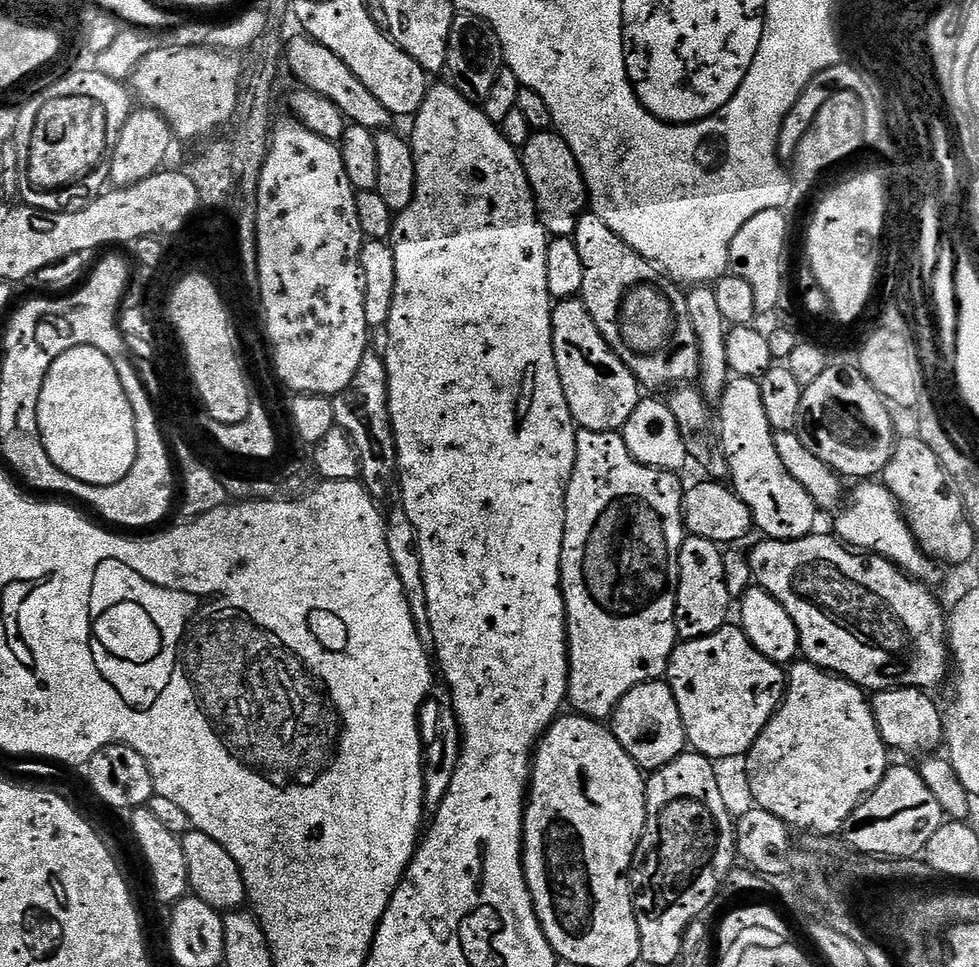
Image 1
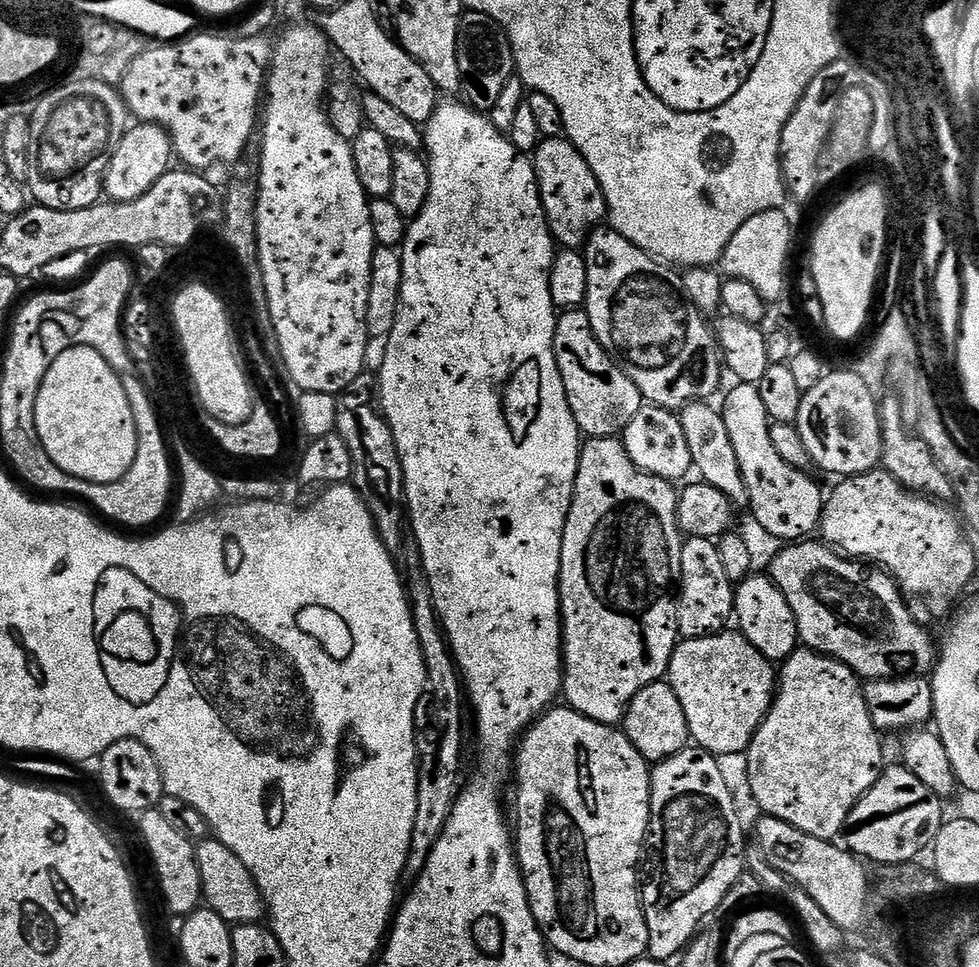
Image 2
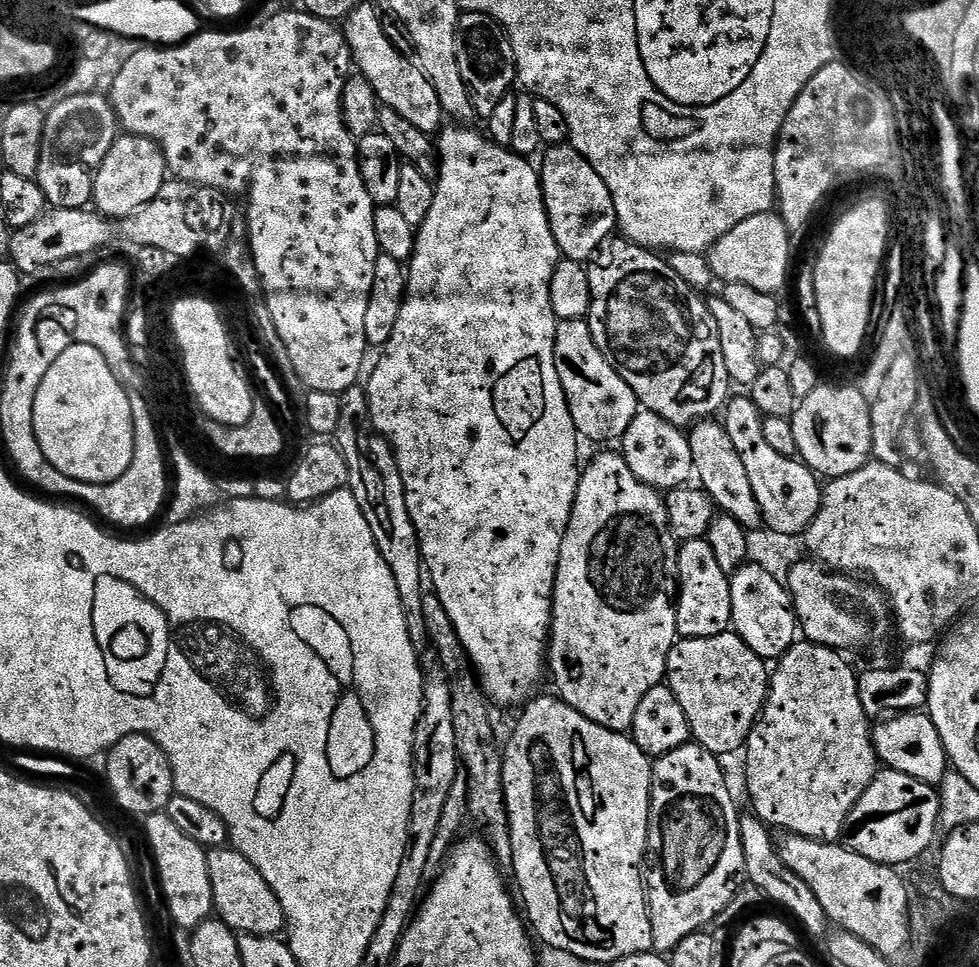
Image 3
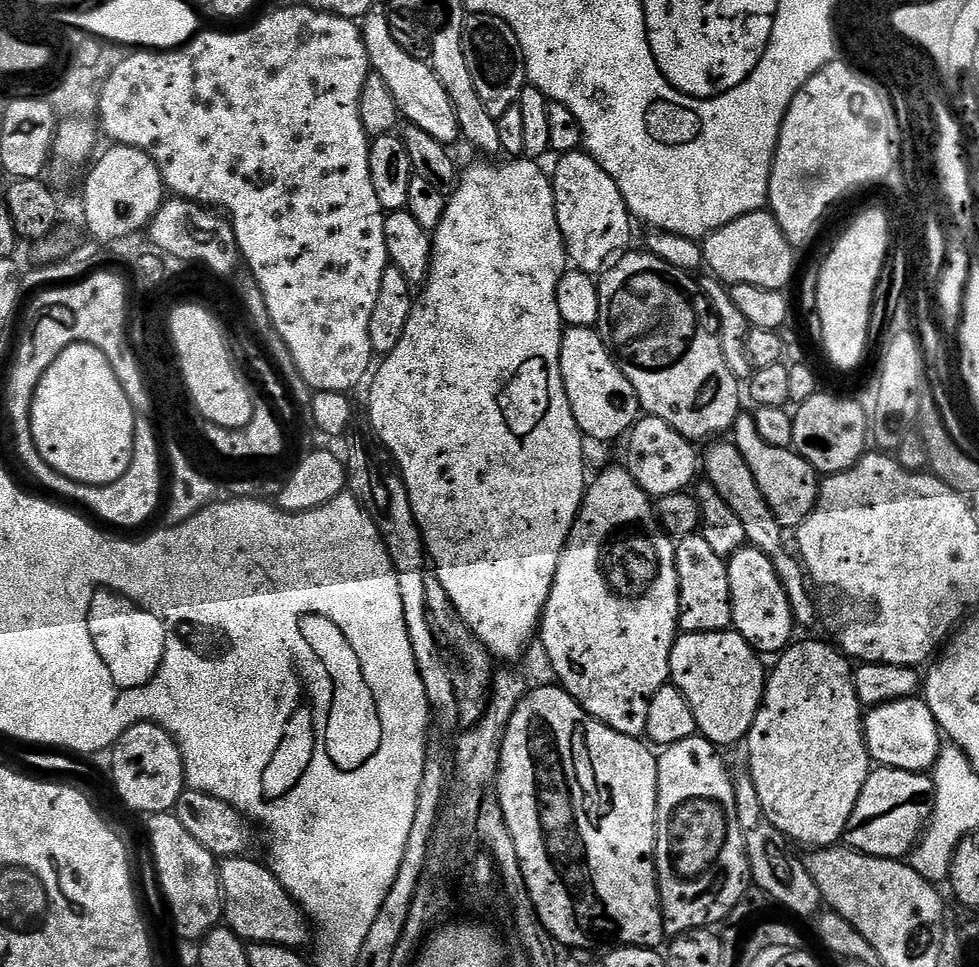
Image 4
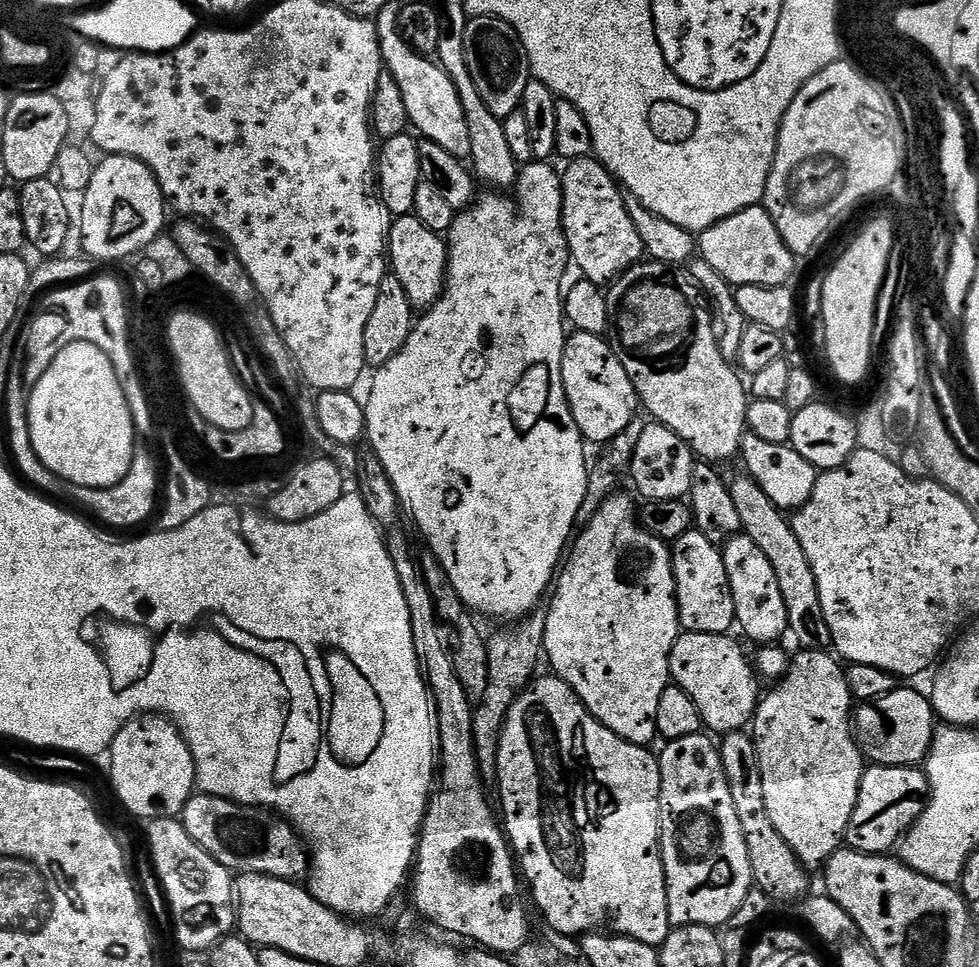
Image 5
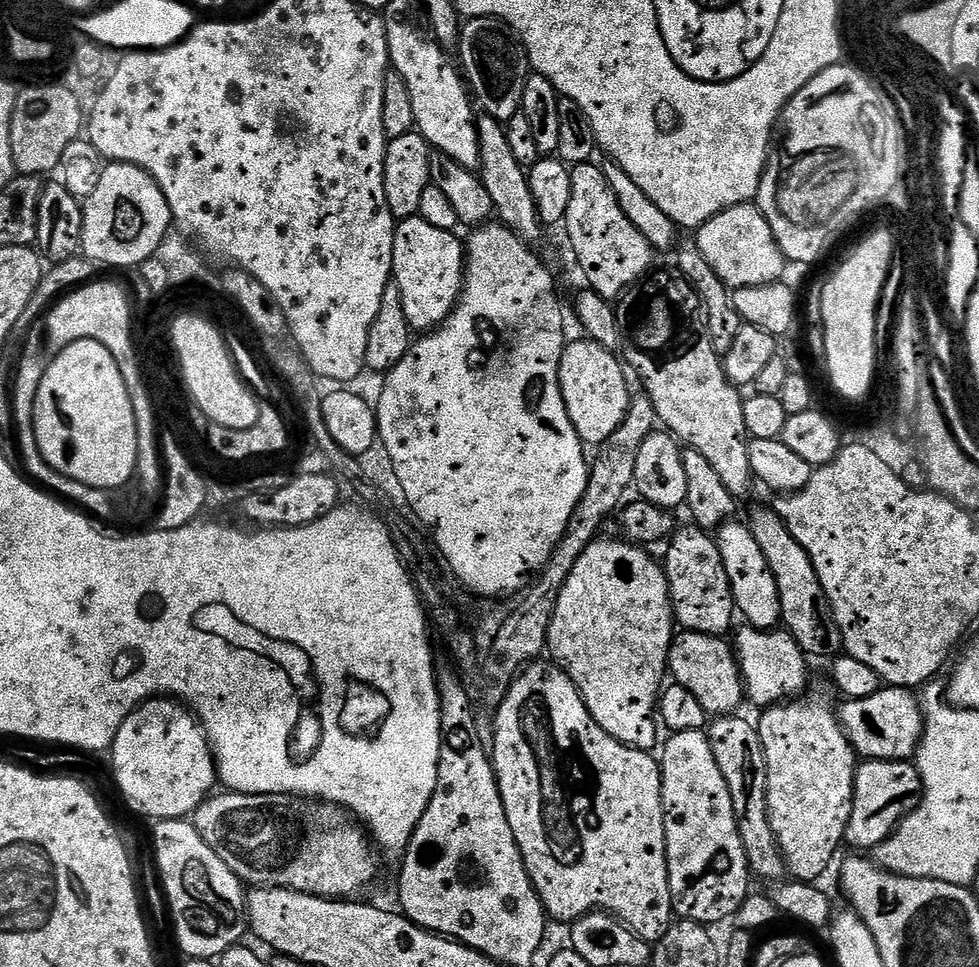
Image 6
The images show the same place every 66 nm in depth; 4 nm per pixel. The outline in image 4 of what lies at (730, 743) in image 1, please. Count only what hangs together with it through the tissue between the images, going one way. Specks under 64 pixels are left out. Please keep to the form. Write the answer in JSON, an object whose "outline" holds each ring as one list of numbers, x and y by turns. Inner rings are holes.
{"outline":[[735,630,722,632,685,632,677,635,670,662,668,675,671,683,683,694,686,702,690,702,690,710,694,710,694,722,699,735,705,736,711,744,725,746,736,744,747,737,752,729,754,718,760,705,764,703,764,685,766,683,766,664,760,660,755,648,749,646,746,638,742,638]]}

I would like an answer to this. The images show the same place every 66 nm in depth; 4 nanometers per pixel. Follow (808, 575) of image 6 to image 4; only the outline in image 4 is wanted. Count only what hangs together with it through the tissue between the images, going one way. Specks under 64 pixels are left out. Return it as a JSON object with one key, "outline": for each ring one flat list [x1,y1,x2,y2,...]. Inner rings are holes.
{"outline":[[720,438,709,443,702,452,702,472,708,481,722,494,723,500,730,505,730,510,738,514,742,527,746,529,746,538,751,547,762,550,772,559,774,570,786,590,786,598,790,602,792,618,797,629,816,628,820,624,820,616,816,613,816,600,812,597,809,577,804,571,803,563,795,555,792,556,783,548,786,530,774,518,766,498,762,498,762,490,758,490,758,482,754,482,754,474,750,466,746,466,746,458,736,449,735,443],[809,588,809,589,808,589]]}

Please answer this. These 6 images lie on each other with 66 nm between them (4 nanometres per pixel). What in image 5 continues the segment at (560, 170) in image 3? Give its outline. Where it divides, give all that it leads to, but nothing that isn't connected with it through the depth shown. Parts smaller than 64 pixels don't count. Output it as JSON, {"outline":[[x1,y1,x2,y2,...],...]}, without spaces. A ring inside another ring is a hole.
{"outline":[[583,156,581,160,571,161,571,163,569,163,565,168,568,169,563,169,562,179,560,182,560,185,562,186,562,218,564,219,564,237,568,243,568,254,571,263,575,265,575,267,576,264,580,267,579,275,583,277,583,279,601,286,611,285,612,281,618,279,625,270,634,267,635,264,641,263,646,256,642,238,638,238,638,230,634,230,634,222,630,222,630,214,626,210,626,202,624,201,625,193,622,191,620,185,616,183,616,177,611,176,604,168,603,164,592,156]]}

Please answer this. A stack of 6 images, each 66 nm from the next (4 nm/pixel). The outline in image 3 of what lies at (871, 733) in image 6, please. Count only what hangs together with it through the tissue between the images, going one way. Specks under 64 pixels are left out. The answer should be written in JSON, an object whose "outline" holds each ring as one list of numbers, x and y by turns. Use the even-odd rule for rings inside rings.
{"outline":[[927,711,902,712,881,719,873,727,872,744,876,747,876,759,884,768,910,774,910,778,918,778,918,782,939,786,950,771,949,758,943,748,942,738,939,737,938,729]]}

